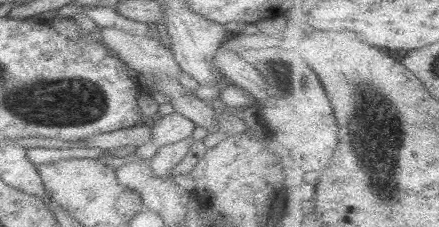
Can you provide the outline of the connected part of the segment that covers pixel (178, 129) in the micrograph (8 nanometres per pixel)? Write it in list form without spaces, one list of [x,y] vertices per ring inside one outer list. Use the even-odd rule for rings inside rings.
[[[177,112],[161,116],[151,127],[149,143],[137,146],[135,155],[149,161],[161,146],[172,145],[191,136],[195,127],[196,123]]]

